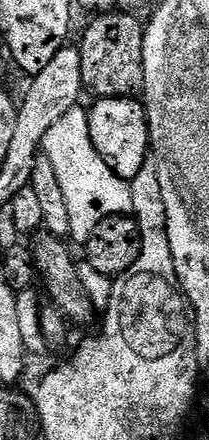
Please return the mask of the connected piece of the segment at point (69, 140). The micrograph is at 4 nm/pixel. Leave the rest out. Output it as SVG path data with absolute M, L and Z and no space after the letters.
M84 106L67 109L67 113L63 113L63 117L59 117L59 121L51 125L51 129L47 129L43 154L51 161L55 168L55 178L63 188L63 201L67 201L63 219L69 222L68 238L74 244L86 243L91 233L95 233L95 225L99 225L99 221L116 215L129 215L132 212L130 180L119 178L111 169L111 165L107 165L103 157L99 157L91 141L89 112Z

